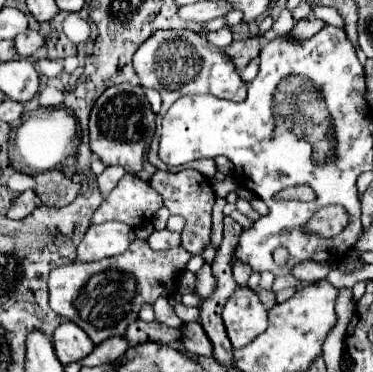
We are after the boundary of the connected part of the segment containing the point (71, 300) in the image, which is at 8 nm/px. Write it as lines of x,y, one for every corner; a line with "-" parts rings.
136,239
122,255
100,259
96,263
74,261
56,267
48,281
50,307
82,327
96,345
114,335
124,337
128,325
138,319
144,303
154,305
158,297
170,297
176,293
178,279
186,271
190,257
192,253
184,247
154,251
146,241

